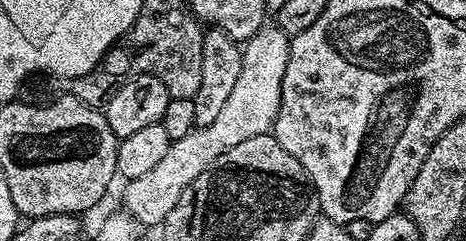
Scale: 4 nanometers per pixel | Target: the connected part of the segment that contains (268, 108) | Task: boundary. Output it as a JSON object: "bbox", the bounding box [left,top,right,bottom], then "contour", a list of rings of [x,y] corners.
{"bbox":[122,29,291,225],"contour":[[[262,29],[247,40],[242,47],[242,64],[240,77],[223,106],[222,112],[207,127],[197,127],[186,137],[171,142],[167,153],[148,173],[129,180],[122,191],[122,203],[125,214],[135,223],[160,225],[176,209],[176,201],[232,145],[240,145],[240,141],[248,141],[248,137],[265,135],[273,128],[284,85],[284,69],[288,69],[290,60],[291,36],[279,29]]]}

